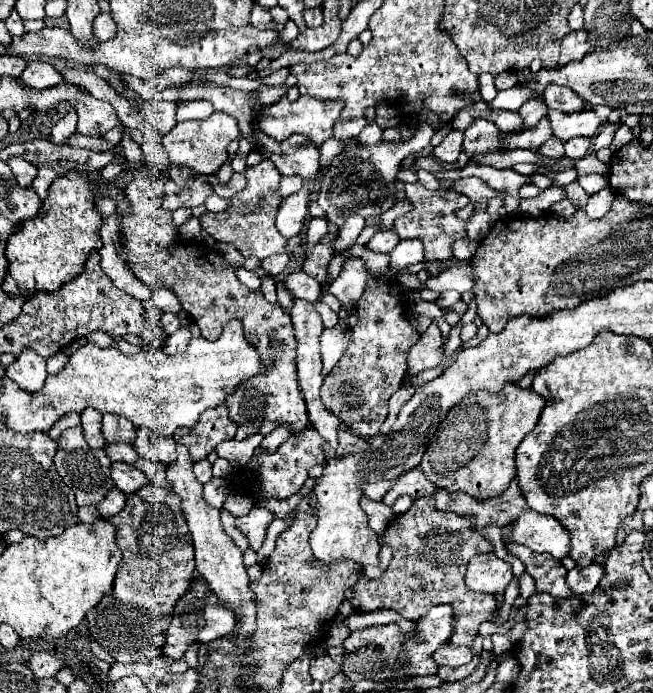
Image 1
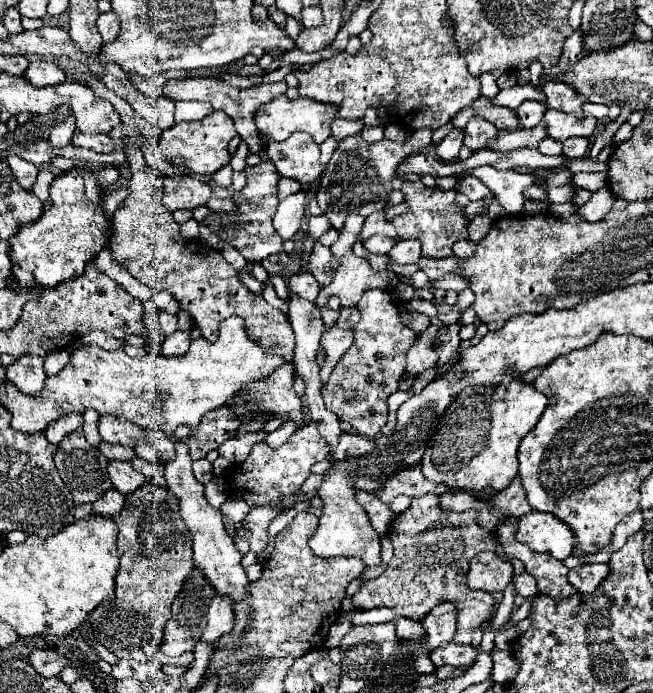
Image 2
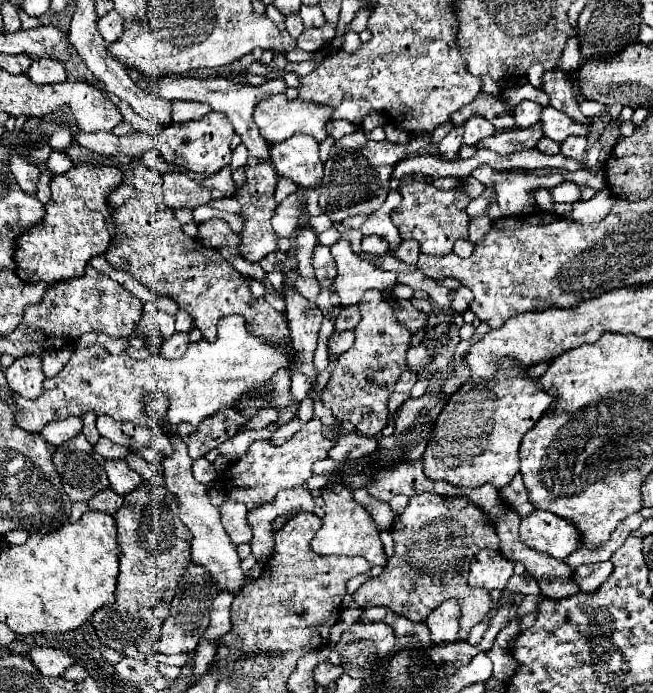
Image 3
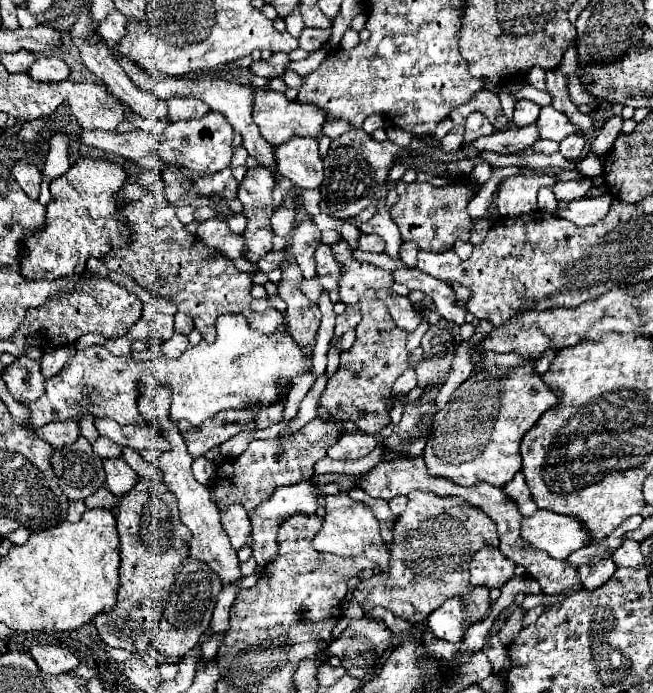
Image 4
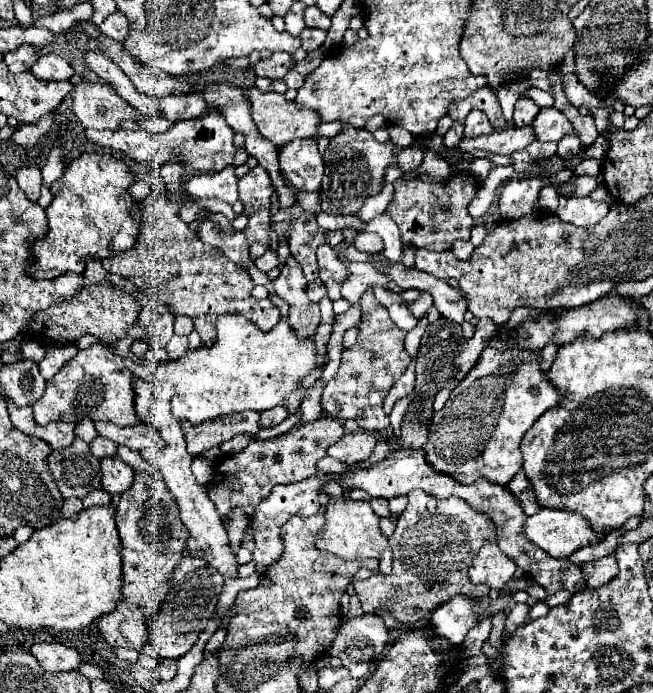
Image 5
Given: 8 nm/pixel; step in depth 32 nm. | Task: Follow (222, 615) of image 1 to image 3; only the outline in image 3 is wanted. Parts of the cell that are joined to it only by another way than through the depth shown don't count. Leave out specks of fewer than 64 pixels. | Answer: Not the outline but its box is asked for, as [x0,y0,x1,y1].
[204,590,234,640]

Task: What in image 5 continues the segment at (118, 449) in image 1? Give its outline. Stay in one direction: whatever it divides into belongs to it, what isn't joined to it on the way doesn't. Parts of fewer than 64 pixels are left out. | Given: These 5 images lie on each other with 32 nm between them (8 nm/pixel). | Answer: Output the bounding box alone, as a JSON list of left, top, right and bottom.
[88,436,116,458]

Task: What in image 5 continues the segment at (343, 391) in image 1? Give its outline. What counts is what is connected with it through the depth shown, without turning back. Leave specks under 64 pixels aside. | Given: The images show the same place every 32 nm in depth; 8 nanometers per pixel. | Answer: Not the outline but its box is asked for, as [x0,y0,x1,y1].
[322,290,410,432]

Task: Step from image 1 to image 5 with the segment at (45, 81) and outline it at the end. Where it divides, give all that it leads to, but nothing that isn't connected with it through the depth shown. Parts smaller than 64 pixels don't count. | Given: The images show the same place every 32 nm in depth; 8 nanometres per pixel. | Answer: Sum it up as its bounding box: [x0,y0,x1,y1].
[32,54,74,80]

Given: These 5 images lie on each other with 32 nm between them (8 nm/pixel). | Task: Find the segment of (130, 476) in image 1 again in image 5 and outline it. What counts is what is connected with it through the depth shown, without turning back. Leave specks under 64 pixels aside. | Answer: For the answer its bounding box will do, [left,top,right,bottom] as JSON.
[100,458,134,496]

